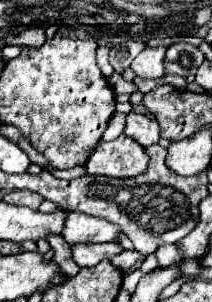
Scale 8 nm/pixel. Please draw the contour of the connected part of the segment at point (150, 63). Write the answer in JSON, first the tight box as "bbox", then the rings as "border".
{"bbox":[132,46,166,78],"border":[[[146,46],[132,62],[132,70],[136,76],[140,78],[160,78],[164,76],[164,58],[166,58],[166,48],[158,46],[158,48],[150,48]]]}

